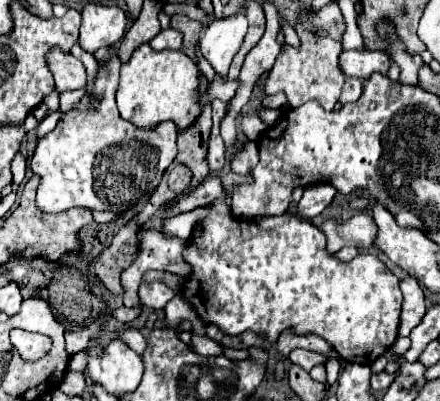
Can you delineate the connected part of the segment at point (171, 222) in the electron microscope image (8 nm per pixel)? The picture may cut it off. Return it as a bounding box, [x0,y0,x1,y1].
[162,207,206,240]

